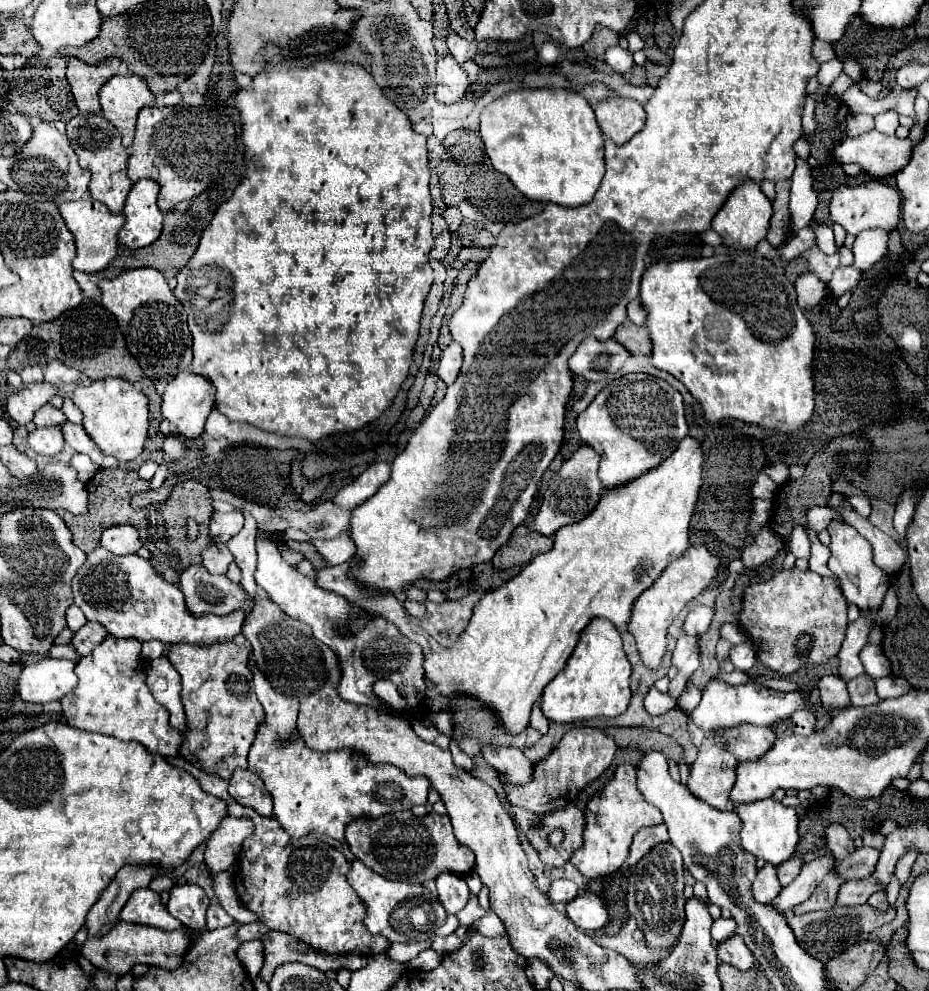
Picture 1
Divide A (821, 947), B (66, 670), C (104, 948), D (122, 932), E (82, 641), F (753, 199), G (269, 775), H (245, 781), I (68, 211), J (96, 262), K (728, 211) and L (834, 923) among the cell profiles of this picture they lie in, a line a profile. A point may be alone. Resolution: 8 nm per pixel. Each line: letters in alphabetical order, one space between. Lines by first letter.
A L
B
C D
E
F K
G
H
I J

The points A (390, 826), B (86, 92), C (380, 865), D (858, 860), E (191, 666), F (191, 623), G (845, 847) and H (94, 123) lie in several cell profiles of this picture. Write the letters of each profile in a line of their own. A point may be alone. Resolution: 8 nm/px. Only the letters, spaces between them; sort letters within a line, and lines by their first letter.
A C
B
D
E
F
G
H

